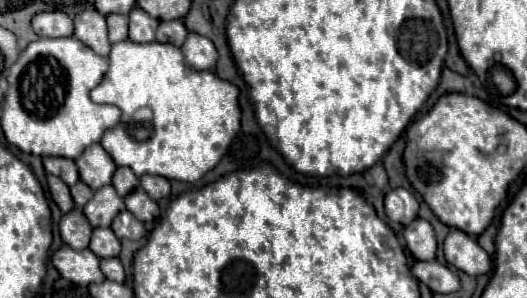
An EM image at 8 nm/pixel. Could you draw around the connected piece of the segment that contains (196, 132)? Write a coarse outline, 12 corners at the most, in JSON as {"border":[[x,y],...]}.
{"border":[[162,42],[112,44],[90,90],[122,110],[116,166],[196,182],[240,88]]}

